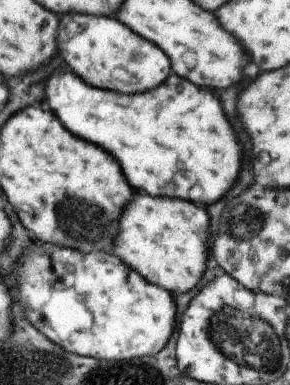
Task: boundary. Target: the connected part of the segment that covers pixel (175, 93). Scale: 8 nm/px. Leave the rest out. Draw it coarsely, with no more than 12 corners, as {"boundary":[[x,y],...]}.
{"boundary":[[72,72],[46,100],[132,188],[214,204],[242,146],[220,100],[178,80],[126,96]]}

